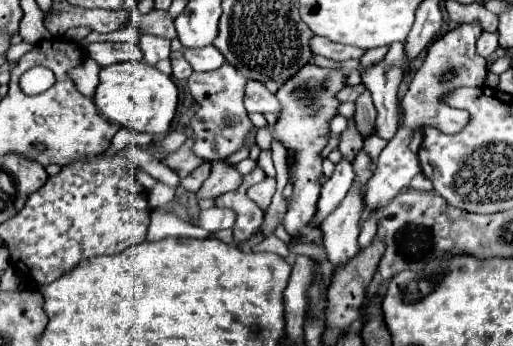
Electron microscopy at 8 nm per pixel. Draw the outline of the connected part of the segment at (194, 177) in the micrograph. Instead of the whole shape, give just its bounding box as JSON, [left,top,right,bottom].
[180,161,212,193]

